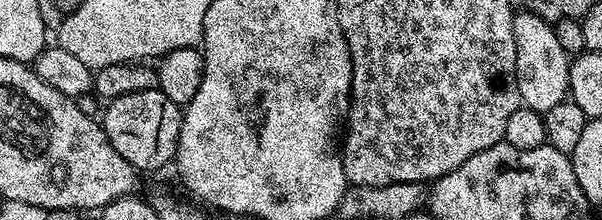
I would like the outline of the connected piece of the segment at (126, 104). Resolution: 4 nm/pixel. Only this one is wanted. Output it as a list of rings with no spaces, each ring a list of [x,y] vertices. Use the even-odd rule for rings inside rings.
[[[160,89],[127,93],[104,104],[99,115],[101,128],[111,141],[111,149],[130,163],[138,173],[157,171],[174,162],[179,145],[179,129],[183,111],[178,103],[171,101]]]

